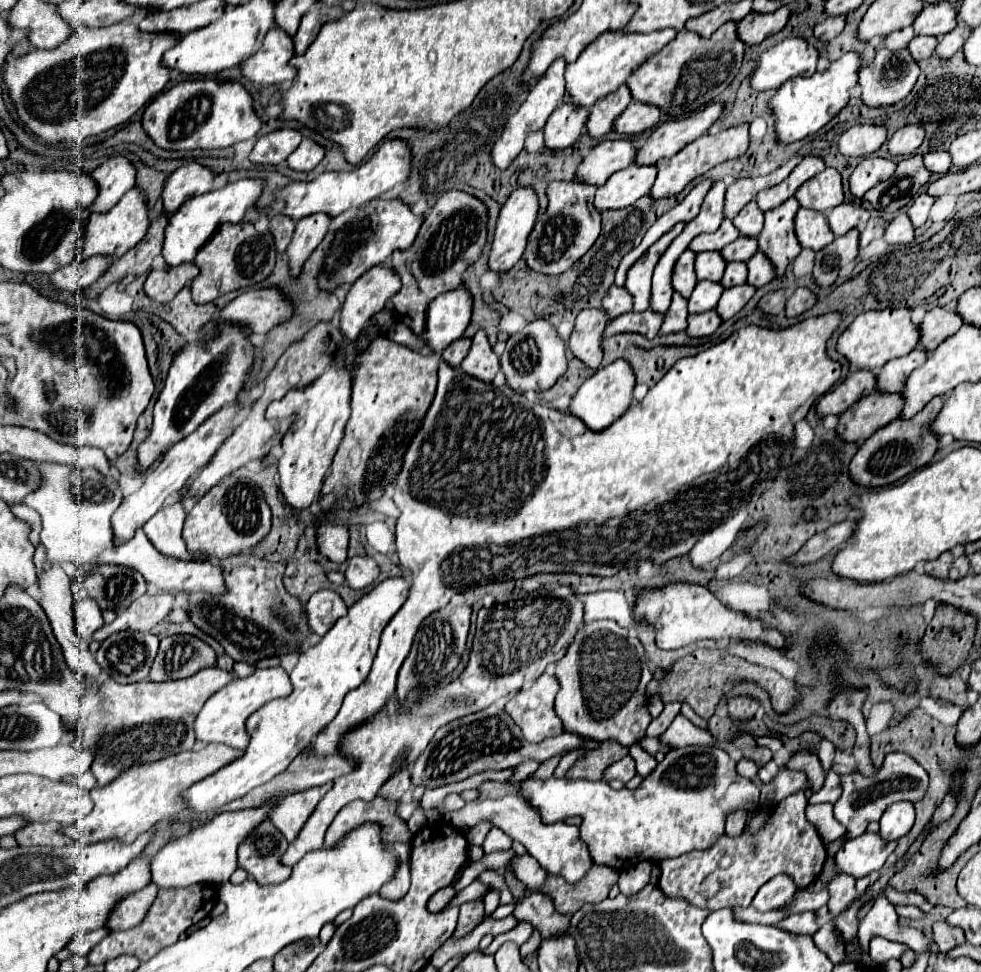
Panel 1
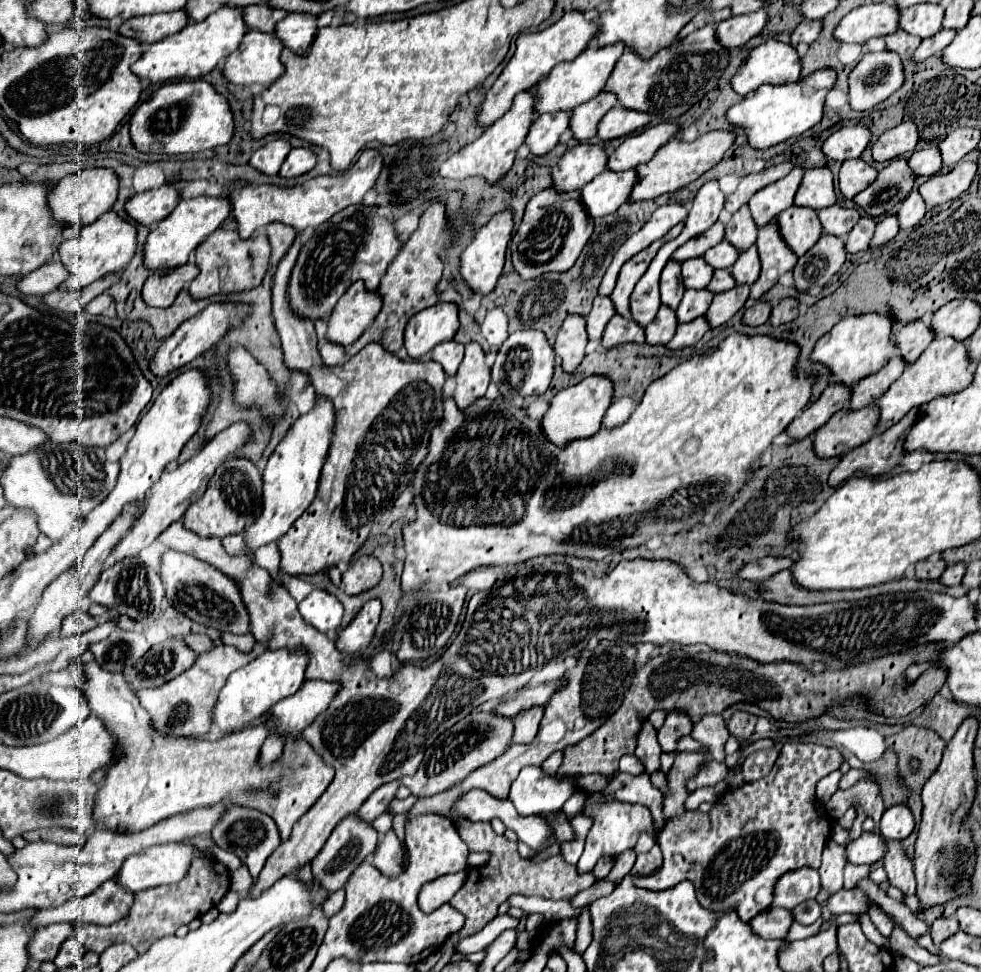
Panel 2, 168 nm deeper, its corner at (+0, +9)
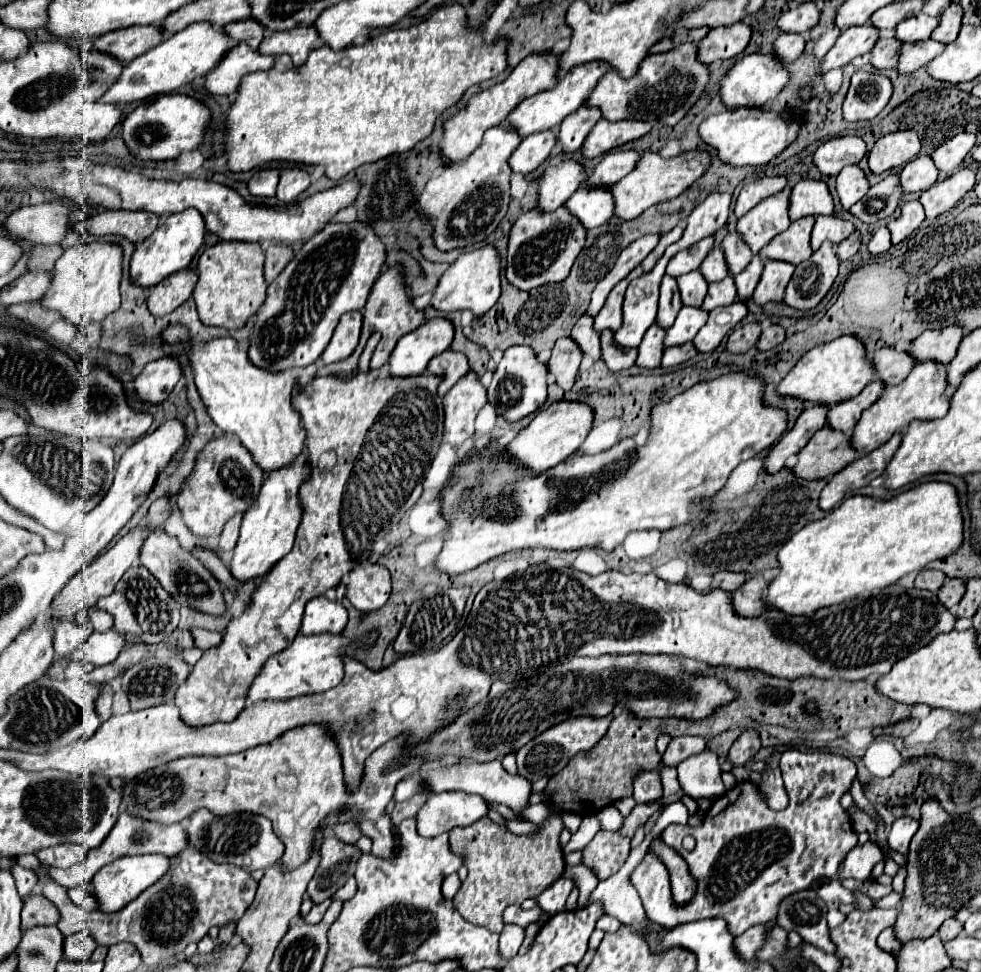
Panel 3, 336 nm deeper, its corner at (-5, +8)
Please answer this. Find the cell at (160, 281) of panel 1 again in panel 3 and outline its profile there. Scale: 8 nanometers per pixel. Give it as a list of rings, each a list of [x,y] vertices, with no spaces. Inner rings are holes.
[[[191,268],[171,274],[159,286],[151,288],[151,294],[147,298],[149,310],[153,312],[153,316],[171,314],[175,308],[179,308],[191,296],[195,284],[197,284],[197,274]]]

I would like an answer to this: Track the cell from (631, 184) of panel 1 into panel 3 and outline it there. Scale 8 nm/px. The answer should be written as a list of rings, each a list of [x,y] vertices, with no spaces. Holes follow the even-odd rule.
[[[581,188],[577,190],[565,206],[573,216],[581,220],[581,224],[591,230],[605,224],[615,214],[615,202],[611,188]]]

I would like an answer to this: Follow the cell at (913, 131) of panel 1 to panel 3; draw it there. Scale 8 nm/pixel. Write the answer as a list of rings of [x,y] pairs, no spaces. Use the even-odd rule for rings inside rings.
[[[901,130],[881,136],[869,152],[869,168],[875,174],[893,170],[911,162],[921,150],[921,142],[915,130]]]

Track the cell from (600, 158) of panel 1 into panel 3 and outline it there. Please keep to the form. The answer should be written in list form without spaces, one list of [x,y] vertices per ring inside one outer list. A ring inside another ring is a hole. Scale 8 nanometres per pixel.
[[[565,158],[561,164],[549,166],[541,176],[537,206],[541,210],[555,210],[563,206],[577,188],[585,186],[587,178],[589,174],[583,164],[573,158]]]

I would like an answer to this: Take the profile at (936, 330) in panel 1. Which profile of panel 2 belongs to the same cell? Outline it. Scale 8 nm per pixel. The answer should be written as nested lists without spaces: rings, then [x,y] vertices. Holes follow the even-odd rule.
[[[912,321],[898,329],[892,339],[896,341],[898,353],[906,361],[906,365],[912,365],[920,357],[920,353],[930,345],[934,335],[930,327],[924,325],[922,321]]]

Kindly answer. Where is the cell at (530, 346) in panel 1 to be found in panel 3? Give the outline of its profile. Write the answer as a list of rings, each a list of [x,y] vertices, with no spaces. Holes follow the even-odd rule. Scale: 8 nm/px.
[[[511,346],[505,350],[503,360],[499,362],[493,382],[489,384],[489,402],[497,408],[501,416],[507,420],[519,420],[531,412],[535,412],[547,400],[547,374],[549,368],[541,362],[531,346]]]

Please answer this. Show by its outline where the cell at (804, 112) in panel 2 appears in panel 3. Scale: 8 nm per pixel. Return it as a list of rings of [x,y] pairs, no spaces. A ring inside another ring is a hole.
[[[741,106],[741,108],[733,108],[721,114],[709,116],[699,126],[699,134],[703,142],[717,148],[719,158],[723,162],[729,162],[733,166],[747,166],[747,164],[761,166],[761,164],[767,164],[771,158],[779,156],[791,142],[795,142],[799,128],[801,128],[799,120],[795,120],[789,110],[775,112],[775,110],[757,108],[757,106],[753,108]]]

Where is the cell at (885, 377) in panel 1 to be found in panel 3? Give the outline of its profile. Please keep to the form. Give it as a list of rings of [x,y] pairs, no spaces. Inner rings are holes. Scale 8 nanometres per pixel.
[[[875,380],[869,386],[865,386],[865,390],[861,390],[855,398],[849,398],[847,402],[835,402],[829,408],[827,424],[835,430],[851,434],[853,426],[861,418],[861,412],[869,408],[873,402],[877,402],[877,398],[881,398],[883,392],[885,392],[885,384],[881,380]]]

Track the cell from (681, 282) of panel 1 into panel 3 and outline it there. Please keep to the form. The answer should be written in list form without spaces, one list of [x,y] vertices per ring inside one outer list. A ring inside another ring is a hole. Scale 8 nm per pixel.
[[[669,274],[663,276],[661,282],[661,296],[659,296],[659,314],[657,314],[657,324],[669,328],[675,322],[677,312],[681,310],[681,294],[677,290],[677,280]]]

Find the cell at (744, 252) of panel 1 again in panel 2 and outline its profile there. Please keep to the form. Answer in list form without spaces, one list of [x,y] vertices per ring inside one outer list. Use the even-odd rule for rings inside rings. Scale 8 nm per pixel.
[[[722,241],[704,253],[704,261],[712,269],[730,269],[736,263],[738,255],[740,255],[738,249],[734,249],[728,241]]]

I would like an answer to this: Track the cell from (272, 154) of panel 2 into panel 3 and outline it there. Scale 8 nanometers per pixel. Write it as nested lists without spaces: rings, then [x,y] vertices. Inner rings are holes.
[[[261,168],[249,180],[249,192],[255,196],[275,196],[277,182],[279,182],[277,168]]]

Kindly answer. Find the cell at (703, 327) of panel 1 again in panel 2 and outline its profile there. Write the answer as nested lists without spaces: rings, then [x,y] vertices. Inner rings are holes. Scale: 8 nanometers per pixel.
[[[698,317],[696,321],[690,321],[690,323],[684,323],[684,325],[678,325],[676,329],[676,335],[672,337],[672,341],[666,345],[670,351],[676,351],[680,347],[692,347],[696,345],[702,335],[708,331],[708,321],[704,317]]]

